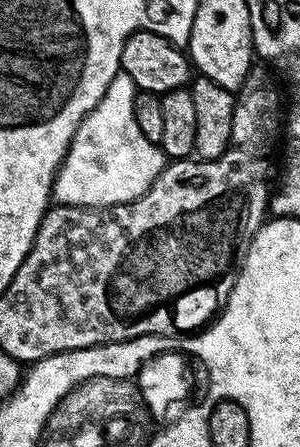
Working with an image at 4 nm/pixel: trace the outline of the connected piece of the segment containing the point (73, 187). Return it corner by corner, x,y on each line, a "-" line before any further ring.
117,71
114,82
102,94
98,106
86,114
86,118
78,126
74,138
64,156
64,163
56,171
56,180
52,184
52,194
57,205
73,204
79,208
113,208
115,204
125,204
137,200
150,190
150,186
164,169
166,157
159,144
150,142
142,130
138,130
138,122
134,122
132,113
132,97
134,85
130,74

